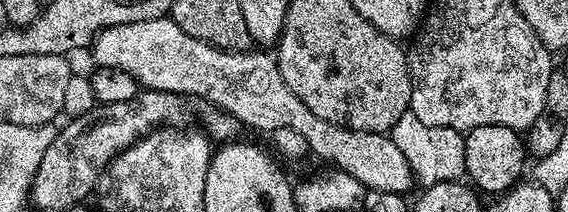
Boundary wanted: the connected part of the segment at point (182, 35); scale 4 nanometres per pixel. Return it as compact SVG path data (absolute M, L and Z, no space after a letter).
M164 16L100 30L89 47L89 54L95 57L95 66L121 68L121 72L129 72L136 78L140 87L204 98L204 103L237 116L240 127L247 129L248 126L251 130L264 132L293 128L305 140L312 155L316 154L321 161L328 162L331 165L328 167L338 173L353 176L364 191L397 192L407 196L411 186L416 185L409 160L405 160L405 152L397 148L390 133L350 130L347 126L339 126L309 112L309 108L301 104L297 92L285 84L276 59L267 55L270 53L255 48L222 50L189 36L189 32L181 32L170 16Z

